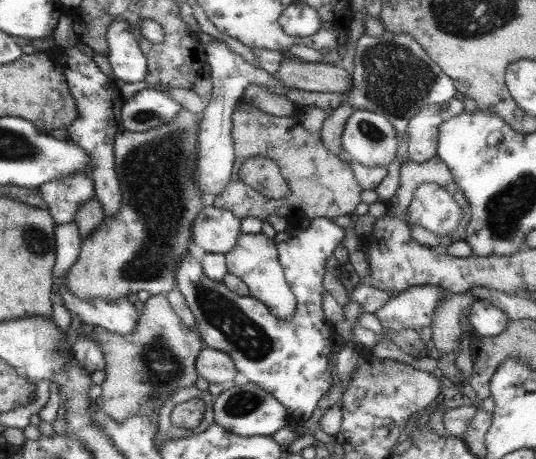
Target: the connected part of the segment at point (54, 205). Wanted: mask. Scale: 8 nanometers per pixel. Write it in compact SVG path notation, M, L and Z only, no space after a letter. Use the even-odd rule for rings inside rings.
M85 172L46 182L38 190L55 223L74 222L76 210L94 196L93 181Z

